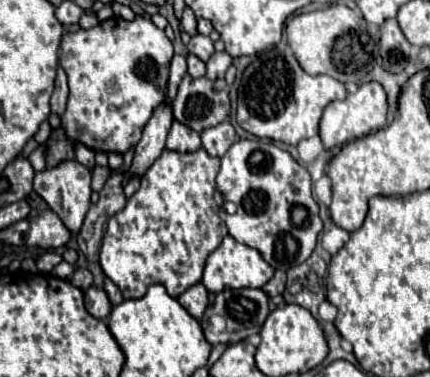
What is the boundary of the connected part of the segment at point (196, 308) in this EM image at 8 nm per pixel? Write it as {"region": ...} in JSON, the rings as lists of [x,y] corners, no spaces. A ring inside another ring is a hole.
{"region":[[[202,283],[190,287],[188,291],[184,291],[180,297],[178,297],[178,303],[194,317],[194,319],[202,319],[204,315],[204,309],[208,305],[208,291]]]}

